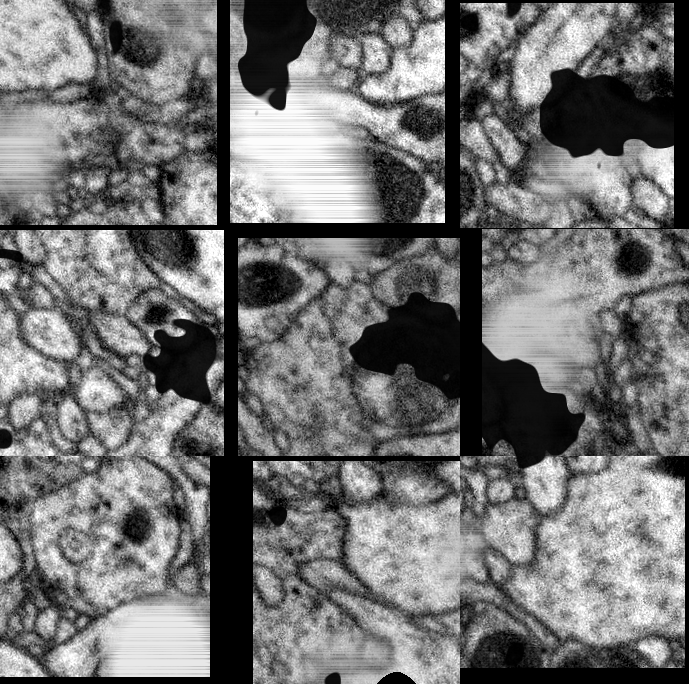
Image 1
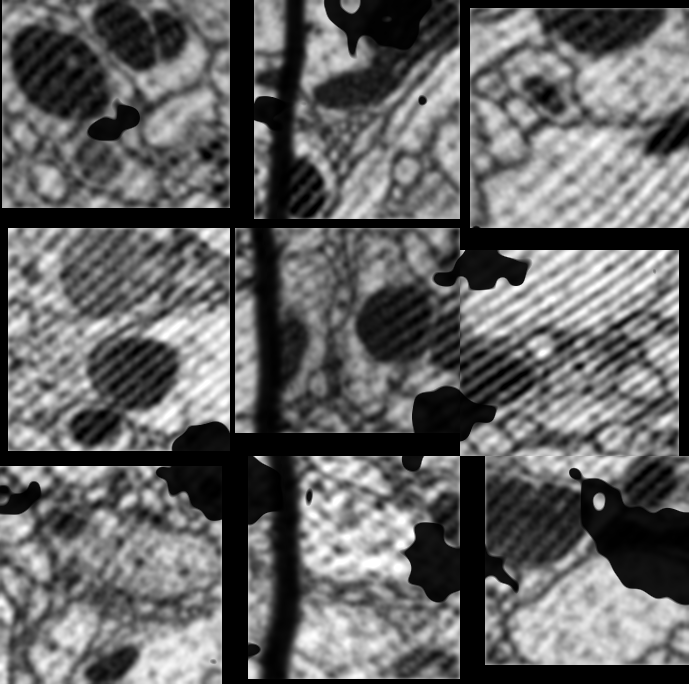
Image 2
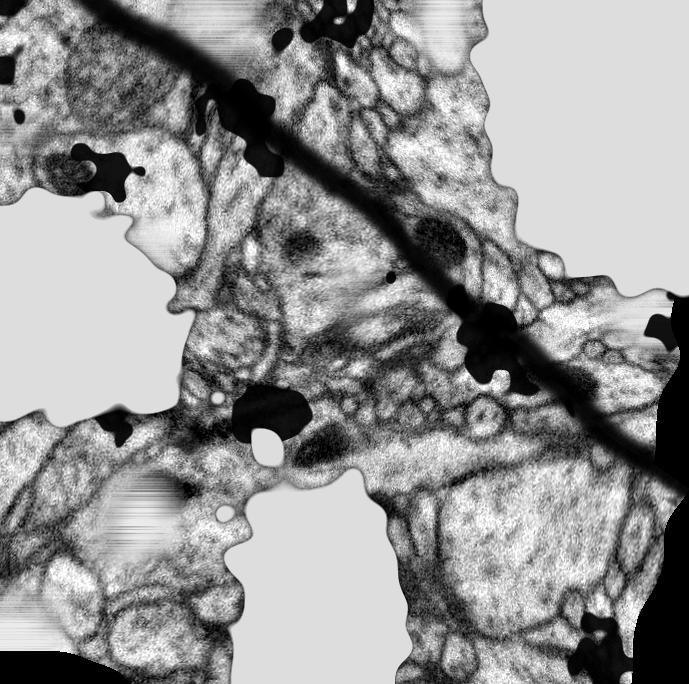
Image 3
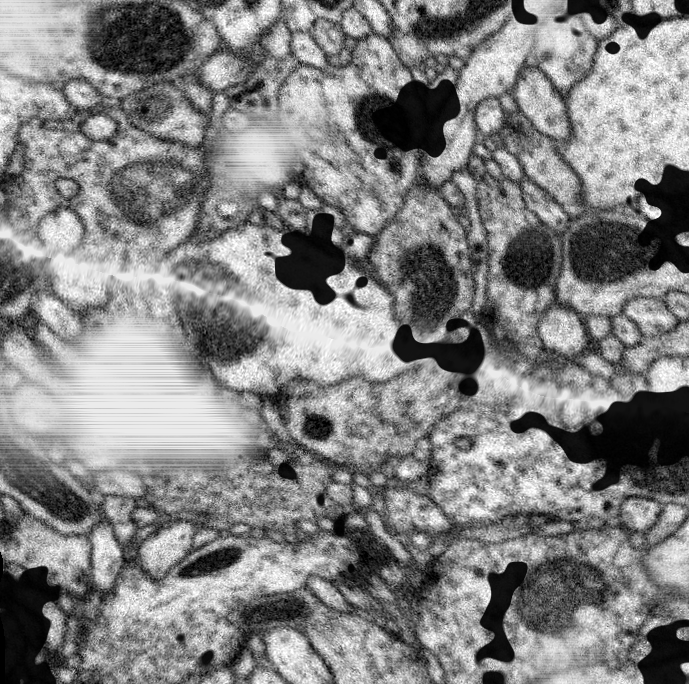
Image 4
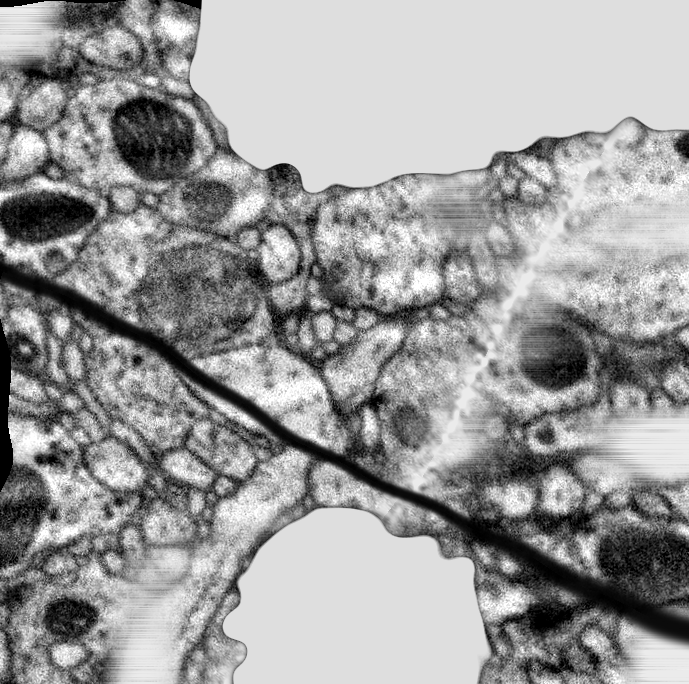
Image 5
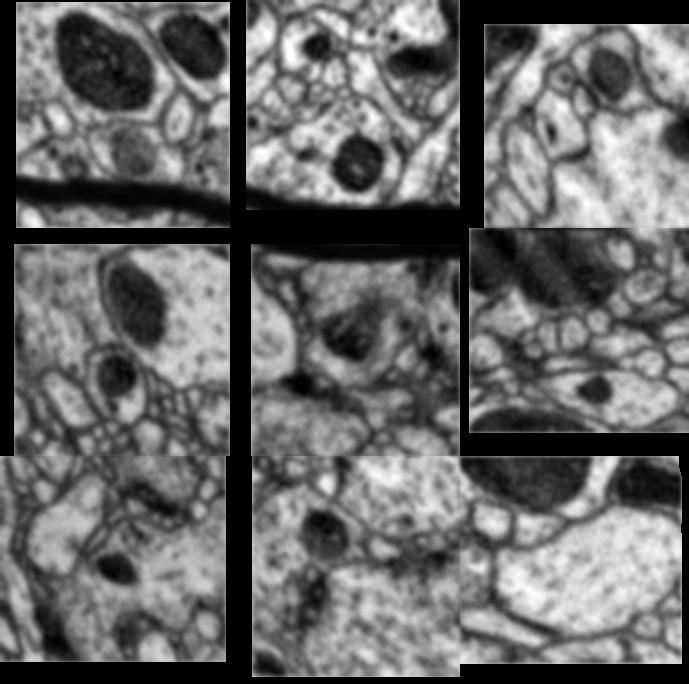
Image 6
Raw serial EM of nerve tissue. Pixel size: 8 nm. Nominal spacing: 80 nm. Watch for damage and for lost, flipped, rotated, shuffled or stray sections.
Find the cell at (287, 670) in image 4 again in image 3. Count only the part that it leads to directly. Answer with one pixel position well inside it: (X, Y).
(72, 600)

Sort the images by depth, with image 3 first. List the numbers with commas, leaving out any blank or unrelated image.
3, 5, 1, 6, 2, 4

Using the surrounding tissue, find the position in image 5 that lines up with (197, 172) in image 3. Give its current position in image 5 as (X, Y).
(304, 373)

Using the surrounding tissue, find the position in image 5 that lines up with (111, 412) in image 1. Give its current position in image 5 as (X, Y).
(167, 541)

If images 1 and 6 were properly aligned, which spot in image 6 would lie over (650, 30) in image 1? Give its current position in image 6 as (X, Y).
(141, 518)

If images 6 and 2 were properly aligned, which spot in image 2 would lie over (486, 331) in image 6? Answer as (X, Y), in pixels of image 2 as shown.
(400, 403)

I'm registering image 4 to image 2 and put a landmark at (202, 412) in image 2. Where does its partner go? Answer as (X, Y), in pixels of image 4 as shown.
(293, 364)

